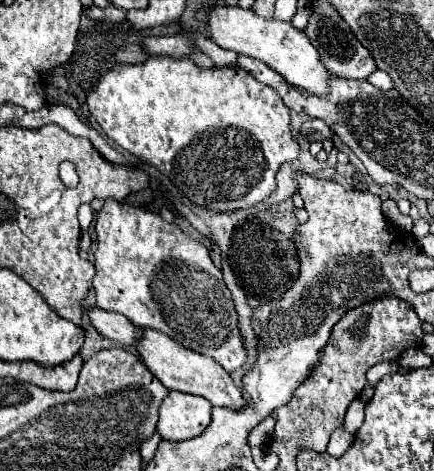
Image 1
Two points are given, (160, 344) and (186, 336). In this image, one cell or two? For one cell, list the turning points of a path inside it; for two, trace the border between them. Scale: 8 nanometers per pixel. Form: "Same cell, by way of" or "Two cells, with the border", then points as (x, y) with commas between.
Two cells, with the border (144, 328), (155, 329), (164, 335), (168, 335), (168, 337), (180, 343), (182, 347), (211, 357), (229, 372)

